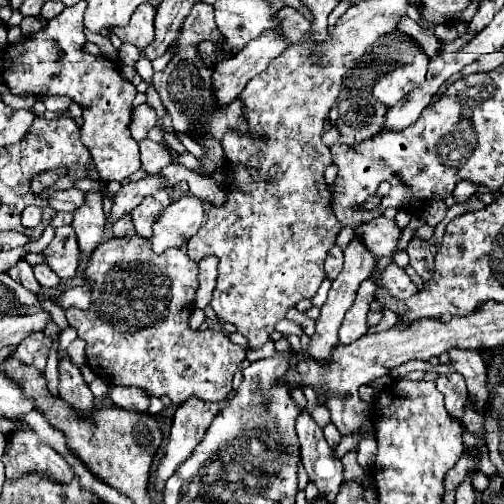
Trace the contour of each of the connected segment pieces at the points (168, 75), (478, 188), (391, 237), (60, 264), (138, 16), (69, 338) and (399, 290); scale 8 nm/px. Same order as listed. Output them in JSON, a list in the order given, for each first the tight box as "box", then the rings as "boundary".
[{"box":[154,1,252,141],"boundary":[[[198,1],[190,9],[190,15],[184,19],[184,23],[178,31],[178,39],[172,47],[170,63],[166,65],[166,69],[162,73],[154,73],[154,89],[160,95],[166,111],[172,119],[174,133],[184,133],[184,135],[192,135],[192,137],[208,135],[210,139],[222,141],[222,137],[230,129],[238,129],[238,133],[244,137],[246,131],[252,131],[244,117],[244,105],[238,97],[232,103],[228,103],[226,107],[218,103],[218,99],[214,95],[214,87],[212,87],[214,67],[206,65],[198,53],[198,43],[202,43],[202,41],[212,41],[212,43],[220,45],[224,39],[214,23],[212,5]]]},{"box":[454,181,490,201],"boundary":[[[460,181],[458,185],[456,185],[456,189],[454,189],[454,199],[456,201],[466,201],[470,195],[474,195],[474,191],[476,193],[484,193],[484,191],[490,192],[487,187],[482,185],[476,185],[472,183],[472,181]]]},{"box":[362,217,402,259],"boundary":[[[376,217],[370,223],[364,223],[362,227],[362,241],[372,251],[376,259],[384,255],[392,255],[398,241],[400,241],[402,229],[396,225],[396,221],[386,217]]]},{"box":[44,227,80,279],"boundary":[[[58,227],[52,243],[44,251],[46,263],[50,269],[62,277],[70,279],[78,271],[78,261],[80,261],[80,251],[78,251],[78,239],[74,235],[72,227]]]},{"box":[114,3,154,51],"boundary":[[[142,3],[130,17],[128,27],[122,27],[122,31],[114,31],[114,35],[118,35],[120,41],[132,43],[140,51],[144,51],[154,41],[154,7]]]},{"box":[58,327,78,359],"boundary":[[[68,327],[66,331],[62,331],[62,335],[60,335],[60,345],[58,345],[58,359],[62,359],[62,357],[66,355],[68,345],[70,345],[76,337],[78,337],[78,335],[76,335],[76,331],[74,331],[72,327]]]},{"box":[372,263,418,299],"boundary":[[[392,263],[390,267],[386,267],[386,271],[382,273],[372,273],[372,279],[382,283],[390,295],[394,295],[396,299],[404,299],[404,297],[412,297],[418,293],[416,285],[412,283],[412,279],[406,275],[406,271],[402,267],[398,267],[396,263]]]}]

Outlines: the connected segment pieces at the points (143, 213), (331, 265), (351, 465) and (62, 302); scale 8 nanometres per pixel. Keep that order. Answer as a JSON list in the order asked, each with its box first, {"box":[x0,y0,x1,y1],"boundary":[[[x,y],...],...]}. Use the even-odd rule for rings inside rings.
[{"box":[132,191,172,239],"boundary":[[[158,191],[154,195],[144,197],[144,201],[132,211],[132,221],[136,227],[136,233],[150,239],[152,237],[152,227],[160,211],[164,211],[172,203],[170,195],[166,191]]]},{"box":[326,245,344,279],"boundary":[[[334,245],[330,249],[328,257],[326,257],[326,275],[328,275],[328,279],[338,277],[338,273],[342,271],[342,263],[344,263],[344,259],[342,259],[342,247]]]},{"box":[342,451,366,481],"boundary":[[[350,451],[350,453],[346,453],[346,455],[342,457],[342,465],[344,465],[344,479],[358,479],[358,481],[364,481],[366,471],[358,465],[354,451]]]},{"box":[54,283,92,311],"boundary":[[[84,283],[80,287],[74,287],[74,289],[68,289],[64,293],[60,293],[54,303],[60,305],[62,311],[70,309],[70,307],[78,307],[78,309],[88,309],[90,307],[90,295],[92,295],[92,285],[90,283]]]}]

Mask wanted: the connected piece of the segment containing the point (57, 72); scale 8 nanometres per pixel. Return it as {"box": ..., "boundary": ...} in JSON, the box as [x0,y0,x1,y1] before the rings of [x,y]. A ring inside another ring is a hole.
{"box":[2,1,140,181],"boundary":[[[78,1],[66,7],[58,17],[50,19],[48,25],[20,43],[4,49],[2,79],[10,87],[12,95],[66,95],[84,109],[84,125],[80,131],[82,143],[92,155],[96,171],[102,181],[122,181],[140,169],[138,143],[130,135],[132,101],[136,87],[120,75],[120,67],[102,57],[84,53],[86,37],[83,19],[86,1]],[[130,83],[130,89],[128,89]]]}

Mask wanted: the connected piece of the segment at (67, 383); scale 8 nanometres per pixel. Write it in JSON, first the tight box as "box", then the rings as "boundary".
{"box":[58,357,96,415],"boundary":[[[64,357],[64,359],[60,361],[60,365],[58,365],[58,371],[60,371],[60,385],[58,385],[60,397],[62,397],[72,409],[76,409],[78,413],[82,413],[82,415],[92,413],[92,411],[96,409],[94,395],[92,395],[88,383],[84,381],[80,369],[74,367],[68,357]]]}

